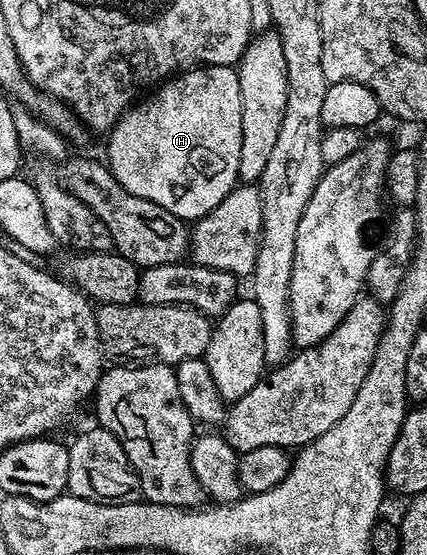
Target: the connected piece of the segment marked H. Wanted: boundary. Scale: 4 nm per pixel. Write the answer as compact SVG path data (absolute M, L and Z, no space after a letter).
M202 65L185 69L167 78L147 96L125 109L107 134L106 164L114 179L118 179L130 195L150 199L150 203L166 207L170 215L178 215L185 223L195 223L199 217L218 207L218 203L222 203L222 199L226 199L226 195L238 184L238 159L242 155L240 74L231 65Z

